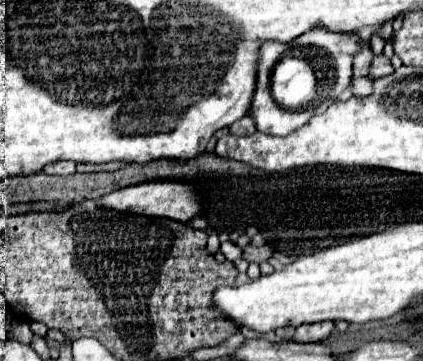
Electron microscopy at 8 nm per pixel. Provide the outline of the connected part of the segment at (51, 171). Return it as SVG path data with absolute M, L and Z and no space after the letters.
M58 161L54 165L48 165L44 169L44 173L48 175L72 175L76 171L76 163L74 161Z

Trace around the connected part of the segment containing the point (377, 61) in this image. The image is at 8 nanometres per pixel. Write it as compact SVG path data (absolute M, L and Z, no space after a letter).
M376 55L374 61L372 61L372 65L370 65L370 73L368 73L368 77L378 79L378 77L384 77L384 75L388 75L388 73L392 73L392 71L394 71L392 63L390 63L384 55Z

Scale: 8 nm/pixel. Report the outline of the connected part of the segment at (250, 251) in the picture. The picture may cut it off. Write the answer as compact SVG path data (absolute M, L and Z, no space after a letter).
M248 245L242 253L242 259L246 259L248 263L264 263L270 259L270 255L272 255L272 249L268 245L262 245L262 247Z

